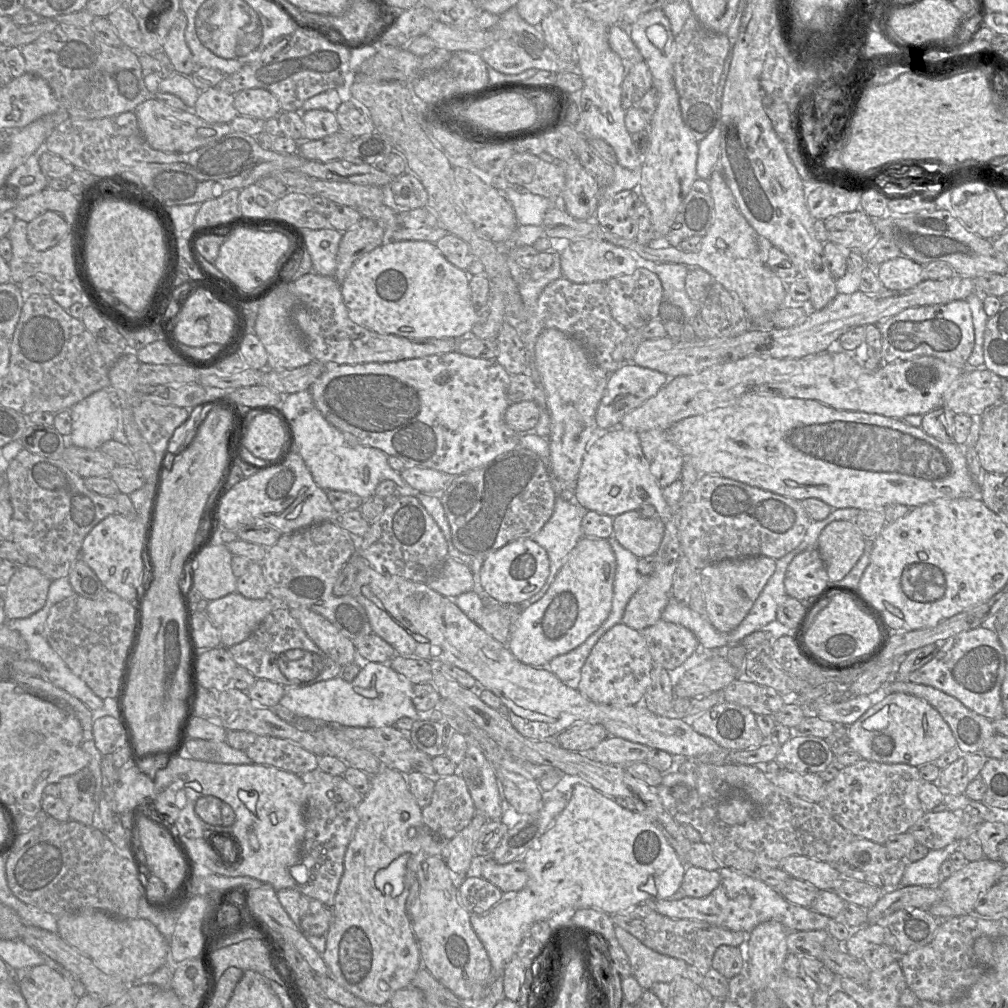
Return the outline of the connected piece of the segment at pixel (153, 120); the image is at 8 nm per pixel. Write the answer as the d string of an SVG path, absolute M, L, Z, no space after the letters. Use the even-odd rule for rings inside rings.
M155 97L139 104L134 113L147 143L153 149L166 153L189 153L219 140L231 132L238 132L232 130L230 123L206 122L198 117L193 110L174 109Z

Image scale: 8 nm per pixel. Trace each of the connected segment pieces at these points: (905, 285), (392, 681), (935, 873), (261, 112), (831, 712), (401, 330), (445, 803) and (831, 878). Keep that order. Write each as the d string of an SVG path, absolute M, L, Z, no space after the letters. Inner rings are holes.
M906 256L890 259L875 268L889 290L908 290L924 280L924 266Z
M362 662L357 677L347 682L340 677L317 682L302 688L287 688L280 700L280 705L295 716L320 721L341 727L389 727L395 726L397 720L403 717L418 720L420 714L412 701L414 684L405 676L397 673L387 663Z
M952 849L930 850L923 859L907 862L901 886L938 886L942 881L941 865L948 860Z
M263 88L245 89L235 94L234 106L238 115L263 120L277 117L282 112L276 96Z
M868 695L852 696L839 703L814 703L817 716L835 725L849 726L857 721L871 706Z
M386 240L352 265L340 289L349 318L359 326L408 339L463 339L471 335L477 321L477 311L471 302L470 277L466 270L451 264L435 243Z
M453 774L435 777L432 800L422 809L422 819L432 833L450 840L469 825L476 812L465 780Z
M788 856L781 860L779 868L787 872L790 877L809 882L820 891L834 890L843 878L833 864L806 856Z

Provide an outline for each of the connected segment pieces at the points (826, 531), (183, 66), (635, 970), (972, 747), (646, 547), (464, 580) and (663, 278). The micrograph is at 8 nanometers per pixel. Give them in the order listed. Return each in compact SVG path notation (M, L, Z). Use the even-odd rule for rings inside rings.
M834 520L821 531L816 548L826 566L829 582L840 581L850 572L863 554L864 539L851 520Z
M181 11L166 37L162 51L167 54L177 73L190 76L197 65L185 40L186 26L187 18Z
M620 926L615 927L615 934L628 955L632 975L644 990L650 990L655 983L670 983L676 976L684 975L685 961L648 948Z
M890 680L886 686L888 689L888 694L893 692L901 692L913 695L927 701L932 707L934 707L949 725L956 739L957 748L963 754L982 753L982 750L988 743L988 740L996 734L992 721L970 710L959 700L937 688L912 683L908 680Z
M631 510L613 517L612 536L638 558L654 555L664 532L665 524L657 515L644 517Z
M450 557L426 584L445 597L455 597L465 592L475 591L475 577L469 567Z
M633 251L632 256L635 261L638 260L637 267L643 266L659 277L663 287L663 301L679 307L686 322L699 315L704 300L691 300L685 289L685 279L690 267L678 263L655 263Z

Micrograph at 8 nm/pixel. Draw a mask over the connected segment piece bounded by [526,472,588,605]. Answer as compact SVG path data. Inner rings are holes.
M551 472L550 482L556 493L553 513L532 538L546 550L550 561L550 572L541 590L526 600L530 605L545 595L570 552L583 536L581 521L585 512L588 511L574 501L567 501L558 496L561 493L561 482L564 481L557 479Z

